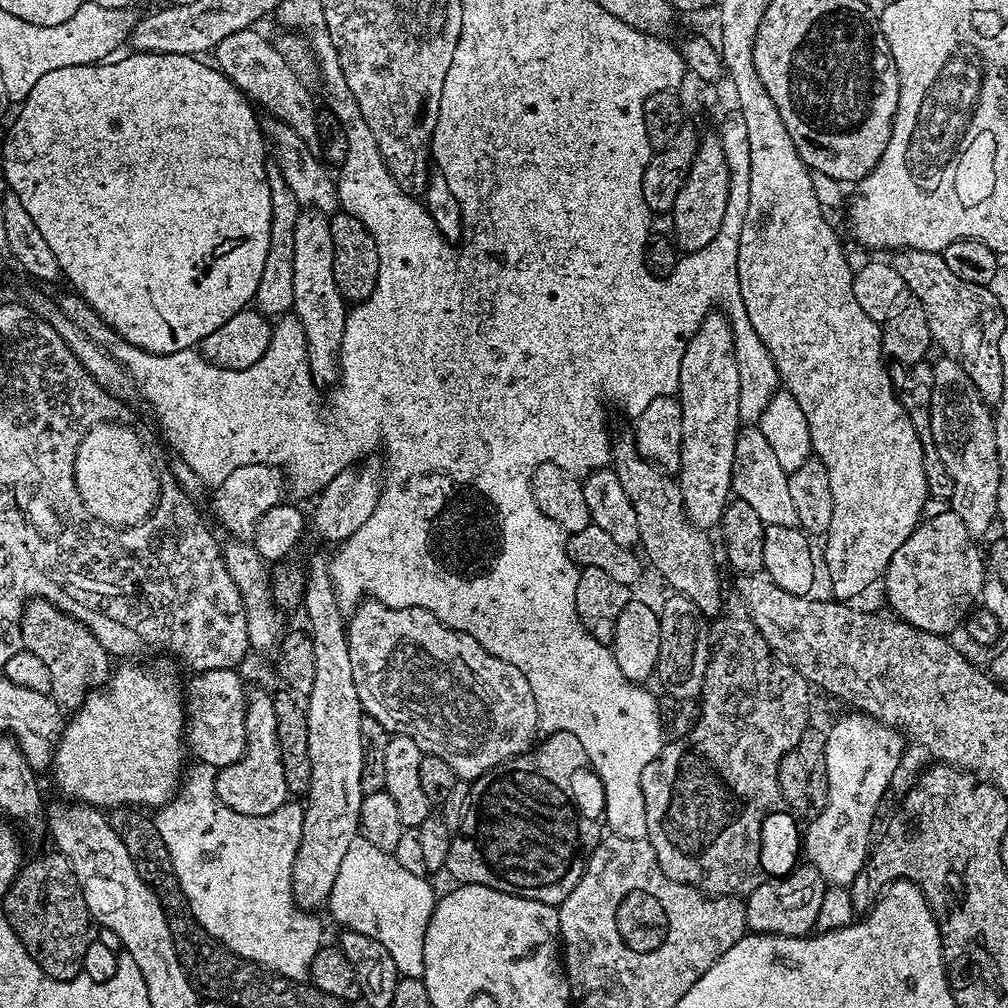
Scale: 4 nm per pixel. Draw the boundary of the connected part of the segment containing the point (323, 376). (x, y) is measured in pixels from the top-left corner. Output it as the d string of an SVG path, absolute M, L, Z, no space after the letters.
M301 210L294 226L294 302L291 311L304 327L308 369L312 372L313 382L324 386L327 380L339 381L340 347L348 312L338 282L334 282L334 238L330 238L330 219L323 212Z

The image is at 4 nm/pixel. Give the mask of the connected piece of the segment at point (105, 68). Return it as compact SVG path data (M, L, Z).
M133 51L131 55L124 56L121 60L113 59L111 62L92 63L87 66L62 66L58 70L50 70L50 74L46 78L38 78L34 90L30 90L30 94L19 107L21 110L16 116L16 121L8 128L8 137L4 140L2 175L8 179L11 195L20 199L22 206L26 206L26 214L30 214L30 218L34 218L38 230L42 230L42 238L46 238L46 246L50 246L50 250L54 250L54 258L58 258L58 266L63 279L65 281L68 279L72 283L71 291L95 310L115 332L122 334L122 338L126 342L154 354L174 354L178 350L196 348L200 341L206 338L206 334L218 330L218 326L222 326L222 322L234 318L234 314L238 314L243 308L249 307L255 301L258 282L262 282L262 269L266 266L266 250L270 250L272 211L270 210L270 186L266 182L266 141L258 116L256 120L255 110L257 111L257 109L250 103L248 96L241 92L219 68L211 63L208 63L209 65L203 64L203 59L195 56L183 56L182 54Z

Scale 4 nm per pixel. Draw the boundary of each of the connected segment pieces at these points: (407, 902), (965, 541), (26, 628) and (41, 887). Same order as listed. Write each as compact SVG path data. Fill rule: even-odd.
M357 838L350 842L342 858L342 867L338 869L338 878L334 878L334 890L330 890L326 908L332 911L341 929L366 934L382 942L396 959L396 970L401 977L418 980L424 974L426 926L438 899L426 881L424 876L410 874L400 866L393 853L378 850L378 846Z
M951 510L929 515L894 550L882 577L888 604L904 623L947 637L977 607L986 575L986 560L962 518Z
M48 599L28 601L20 619L24 648L38 654L50 669L50 693L64 710L75 710L84 703L90 690L99 690L110 679L110 657L98 638L82 622L49 602Z
M55 850L49 852L49 856L40 856L37 860L29 859L21 867L10 890L2 897L2 910L8 916L10 926L16 932L22 946L26 946L30 958L38 962L40 969L55 980L72 980L83 973L86 946L90 946L94 938L94 917L86 906L86 898L68 859Z

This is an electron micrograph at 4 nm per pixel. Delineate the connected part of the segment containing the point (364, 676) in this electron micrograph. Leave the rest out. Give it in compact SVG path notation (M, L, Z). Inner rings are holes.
M371 598L356 605L346 627L350 646L350 666L354 669L354 687L358 690L360 707L367 715L377 720L389 734L414 738L414 742L418 742L418 746L424 753L442 758L442 762L446 762L453 768L461 781L476 780L482 773L497 768L502 762L511 760L513 756L521 756L533 747L534 741L537 739L536 732L538 733L540 715L536 709L534 694L530 690L530 682L526 682L526 678L522 674L522 670L518 670L518 666L510 666L510 662L502 662L502 658L494 658L494 654L490 654L474 638L470 638L470 634L466 634L459 628L451 628L450 625L443 624L437 616L430 614L430 610L391 608Z

